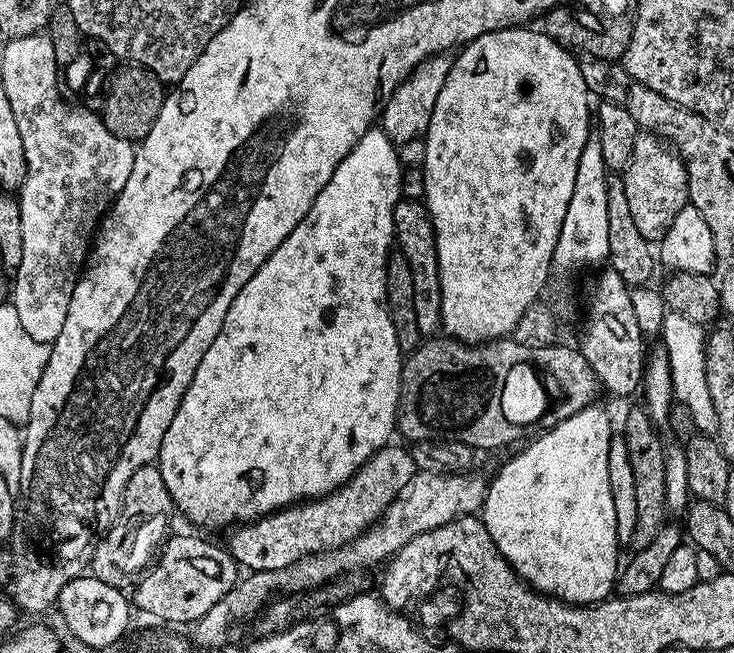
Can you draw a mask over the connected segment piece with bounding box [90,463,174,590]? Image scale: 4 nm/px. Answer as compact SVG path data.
M155 463L143 464L141 468L134 470L134 474L126 486L124 505L120 508L114 526L96 543L96 549L90 561L91 575L115 588L127 589L128 579L130 579L130 584L133 578L139 577L153 563L154 553L163 545L169 535L168 519L171 516L174 516L174 505L170 498L170 490L166 490L166 482L162 482L159 467Z

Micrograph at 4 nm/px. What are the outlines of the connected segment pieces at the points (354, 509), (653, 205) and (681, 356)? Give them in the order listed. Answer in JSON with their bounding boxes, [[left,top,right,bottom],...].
[[226,442,418,572],[622,134,690,242],[658,311,716,434]]

